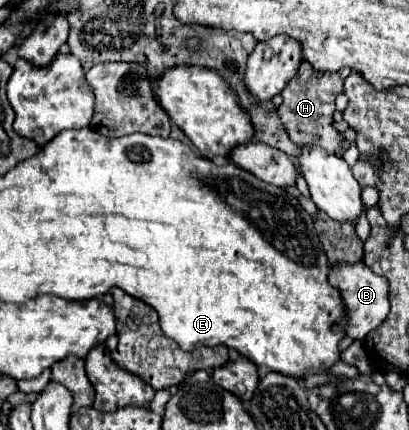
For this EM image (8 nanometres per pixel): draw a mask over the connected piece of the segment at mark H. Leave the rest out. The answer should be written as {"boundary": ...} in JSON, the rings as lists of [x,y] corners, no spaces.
{"boundary":[[[304,61],[298,73],[294,75],[294,79],[290,79],[290,83],[284,87],[282,91],[284,101],[278,107],[278,113],[290,139],[296,145],[322,147],[328,153],[336,153],[342,147],[344,135],[334,127],[332,113],[334,113],[334,99],[342,91],[342,83],[346,75],[348,75],[348,69],[336,71],[336,73],[320,73],[320,71],[314,71],[310,63]]]}

